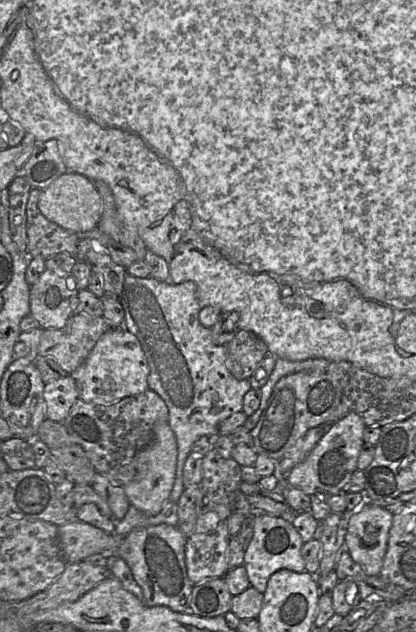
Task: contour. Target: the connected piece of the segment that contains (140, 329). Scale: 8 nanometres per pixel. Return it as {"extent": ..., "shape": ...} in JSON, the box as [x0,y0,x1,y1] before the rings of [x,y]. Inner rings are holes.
{"extent":[115,273,252,536],"shape":[[[126,273],[123,291],[118,296],[123,306],[125,319],[123,328],[135,335],[142,347],[149,365],[148,387],[156,392],[168,408],[168,423],[173,430],[177,446],[177,468],[170,499],[157,515],[146,515],[133,505],[130,505],[125,517],[115,524],[115,534],[125,536],[136,528],[159,524],[177,526],[177,502],[184,490],[183,469],[187,457],[192,452],[193,444],[202,436],[218,436],[220,425],[232,414],[242,411],[243,398],[252,388],[249,379],[238,380],[226,366],[227,346],[216,345],[212,340],[210,328],[203,326],[199,320],[201,305],[198,299],[198,289],[194,282],[172,283],[160,281],[153,277],[140,278]]]}

